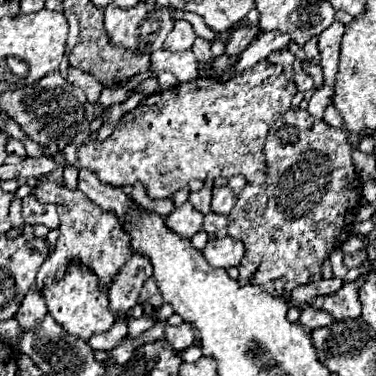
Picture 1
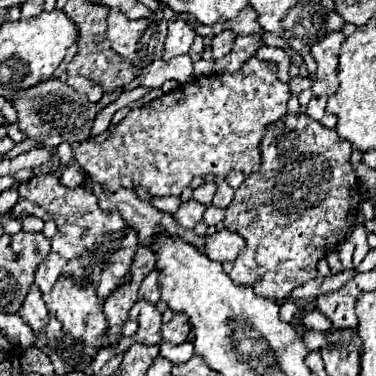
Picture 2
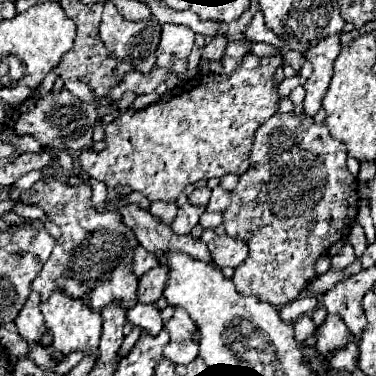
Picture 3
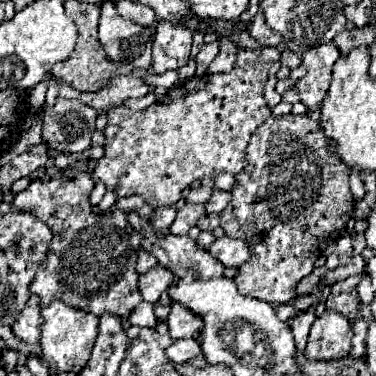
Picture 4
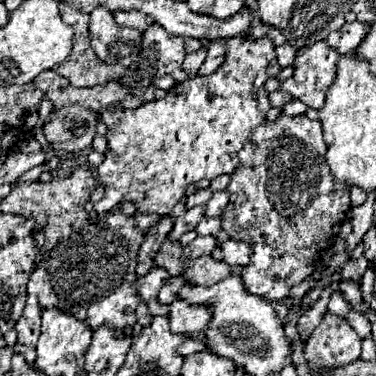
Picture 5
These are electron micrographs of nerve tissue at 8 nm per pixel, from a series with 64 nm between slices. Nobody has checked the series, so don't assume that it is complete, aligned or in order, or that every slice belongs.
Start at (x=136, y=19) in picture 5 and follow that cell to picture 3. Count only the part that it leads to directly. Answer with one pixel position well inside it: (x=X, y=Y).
(x=134, y=10)

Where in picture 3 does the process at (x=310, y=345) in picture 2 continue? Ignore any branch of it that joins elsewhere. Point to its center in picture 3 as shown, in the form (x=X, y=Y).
(x=344, y=360)

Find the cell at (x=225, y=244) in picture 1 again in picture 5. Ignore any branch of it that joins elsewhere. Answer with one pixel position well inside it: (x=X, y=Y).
(x=234, y=254)

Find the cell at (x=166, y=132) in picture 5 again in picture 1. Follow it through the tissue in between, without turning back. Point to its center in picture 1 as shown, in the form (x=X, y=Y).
(x=211, y=129)

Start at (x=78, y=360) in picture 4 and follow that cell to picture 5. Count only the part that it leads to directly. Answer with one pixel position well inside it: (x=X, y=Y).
(x=65, y=340)

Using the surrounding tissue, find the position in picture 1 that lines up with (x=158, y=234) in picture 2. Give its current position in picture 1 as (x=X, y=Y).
(x=155, y=237)

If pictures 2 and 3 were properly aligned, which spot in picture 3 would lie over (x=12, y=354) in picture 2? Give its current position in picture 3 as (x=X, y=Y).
(x=6, y=360)

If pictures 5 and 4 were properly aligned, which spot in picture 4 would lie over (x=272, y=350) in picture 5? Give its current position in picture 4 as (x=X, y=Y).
(x=269, y=350)

